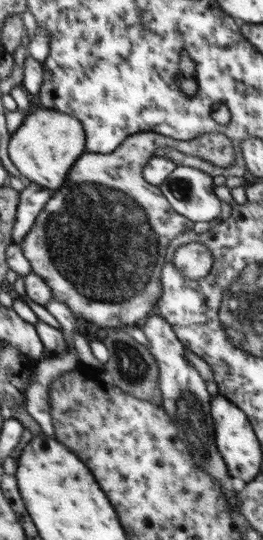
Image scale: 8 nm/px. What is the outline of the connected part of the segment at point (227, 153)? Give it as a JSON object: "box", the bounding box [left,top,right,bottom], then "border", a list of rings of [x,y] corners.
{"box":[19,133,235,329],"border":[[[134,133],[133,135],[128,136],[118,148],[110,151],[108,154],[93,153],[90,151],[82,153],[74,163],[74,166],[70,169],[65,183],[54,192],[52,198],[46,203],[46,206],[42,209],[42,212],[40,212],[38,219],[34,222],[33,227],[28,231],[28,234],[23,238],[23,241],[19,243],[23,255],[31,264],[31,269],[38,276],[41,276],[46,281],[46,284],[49,284],[49,287],[54,294],[54,298],[58,298],[66,304],[77,318],[82,318],[82,320],[88,322],[94,322],[94,324],[100,326],[100,328],[117,329],[121,324],[131,324],[136,326],[141,324],[150,314],[155,313],[156,306],[163,296],[161,268],[165,261],[167,246],[175,236],[186,231],[192,231],[194,225],[192,221],[186,219],[186,216],[178,214],[171,207],[168,199],[162,194],[160,187],[150,184],[143,177],[144,166],[146,166],[148,161],[155,156],[154,152],[156,152],[158,148],[174,148],[174,150],[179,150],[184,154],[202,157],[204,160],[222,168],[230,166],[235,161],[235,150],[232,141],[222,133],[203,134],[202,136],[188,141],[181,141],[156,133]]]}

